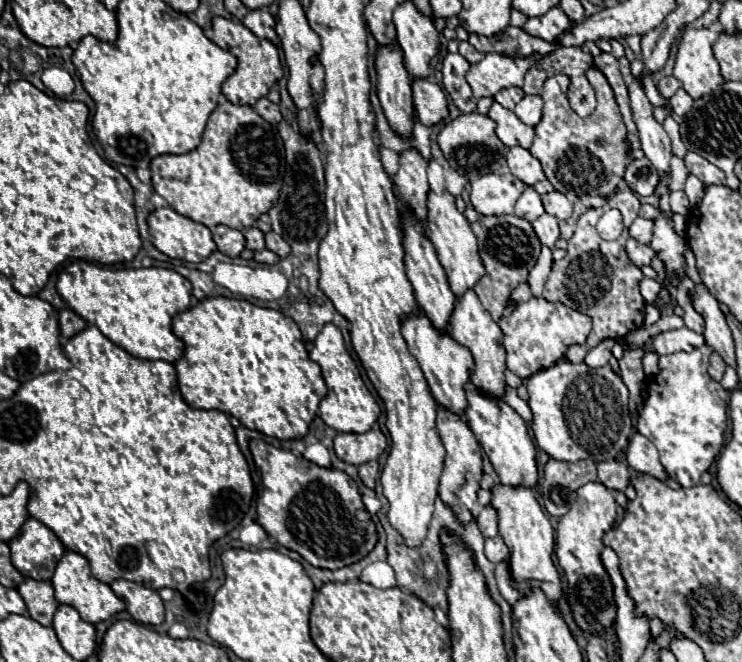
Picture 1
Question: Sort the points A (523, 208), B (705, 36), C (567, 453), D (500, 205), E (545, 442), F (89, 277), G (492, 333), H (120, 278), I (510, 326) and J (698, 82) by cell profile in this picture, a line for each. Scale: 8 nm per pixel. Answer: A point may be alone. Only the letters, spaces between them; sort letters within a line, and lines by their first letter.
A
B J
C E
D
F H
G
I

